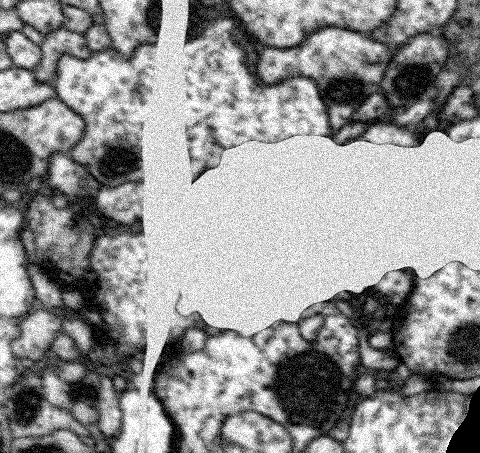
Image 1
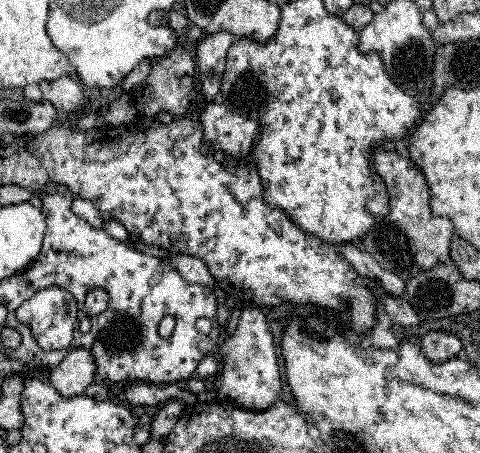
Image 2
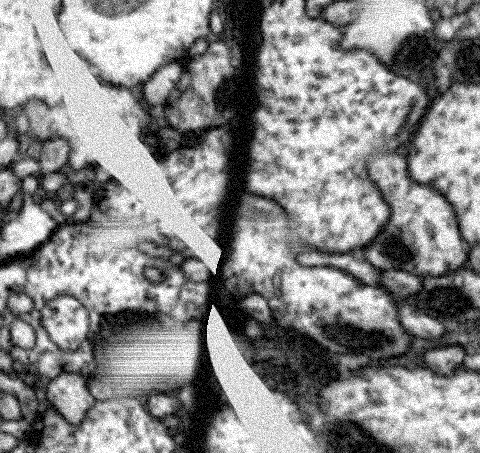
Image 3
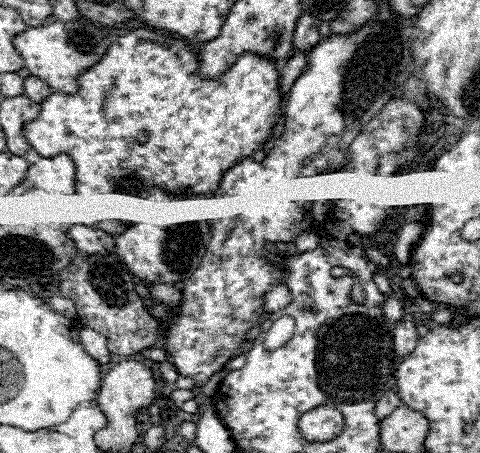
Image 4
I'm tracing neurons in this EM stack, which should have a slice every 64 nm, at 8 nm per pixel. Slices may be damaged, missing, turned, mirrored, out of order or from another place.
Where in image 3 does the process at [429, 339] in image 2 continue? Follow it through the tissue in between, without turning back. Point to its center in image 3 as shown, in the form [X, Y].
[442, 361]

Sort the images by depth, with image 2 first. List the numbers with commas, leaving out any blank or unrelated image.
2, 1, 3, 4

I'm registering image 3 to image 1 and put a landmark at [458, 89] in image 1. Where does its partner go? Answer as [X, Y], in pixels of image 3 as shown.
[456, 342]

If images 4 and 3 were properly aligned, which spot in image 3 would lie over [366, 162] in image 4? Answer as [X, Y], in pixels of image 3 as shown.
[277, 342]

